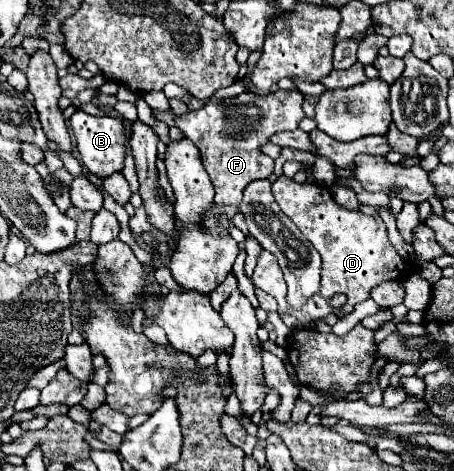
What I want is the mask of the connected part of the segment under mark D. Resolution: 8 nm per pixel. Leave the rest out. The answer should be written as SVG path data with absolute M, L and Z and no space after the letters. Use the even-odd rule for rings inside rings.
M281 175L275 183L273 183L273 195L275 201L279 203L281 211L299 227L299 231L311 241L311 245L319 251L321 255L321 289L315 293L307 301L307 305L303 305L303 309L299 311L291 311L285 303L285 279L283 273L279 269L279 263L275 259L275 255L271 255L269 251L263 251L255 273L251 277L253 285L263 289L265 293L273 295L279 303L279 313L289 313L293 317L299 319L301 325L309 325L321 317L327 317L329 313L337 313L337 315L347 315L353 311L353 307L359 301L369 299L371 291L387 281L397 281L403 273L413 273L415 265L411 265L409 259L403 259L397 249L393 247L393 243L387 237L387 227L381 221L381 217L371 217L365 215L361 211L349 211L345 207L341 207L339 203L335 203L335 199L331 197L331 191L323 185L317 183L297 183L285 175ZM337 293L345 293L347 295L347 303L341 309L331 307L331 297Z

